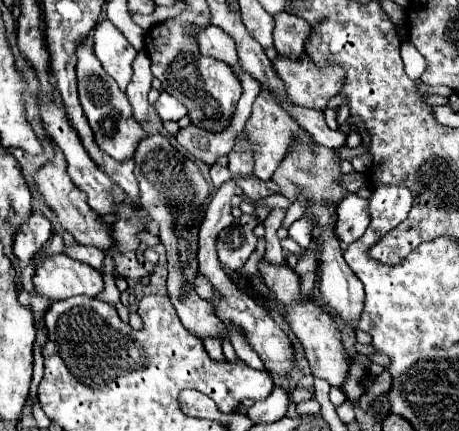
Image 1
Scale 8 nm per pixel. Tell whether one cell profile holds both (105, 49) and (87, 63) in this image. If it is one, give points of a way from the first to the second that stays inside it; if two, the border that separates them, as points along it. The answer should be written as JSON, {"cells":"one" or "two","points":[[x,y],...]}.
{"cells":"two","points":[[93,50],[96,57],[100,60],[104,71],[111,75],[114,81],[118,83],[118,87],[125,92]]}

